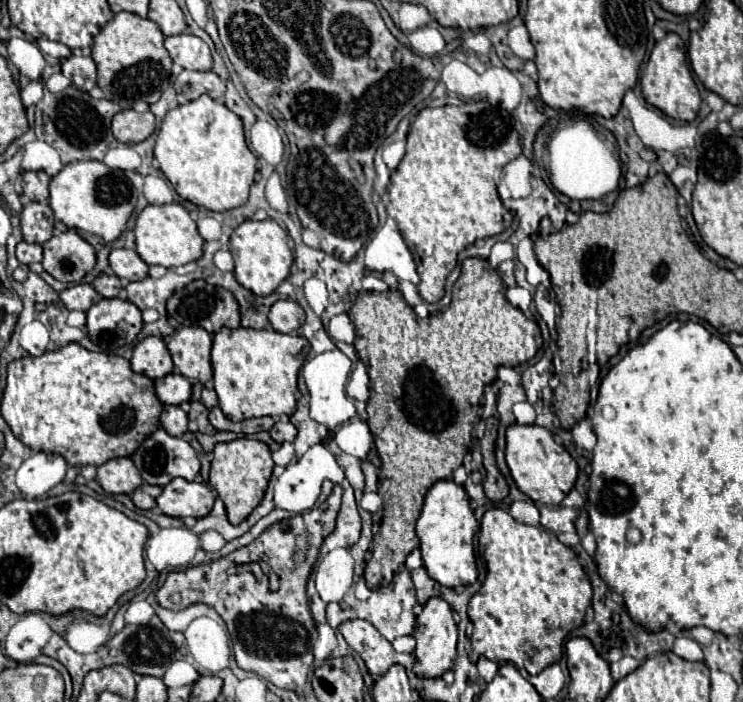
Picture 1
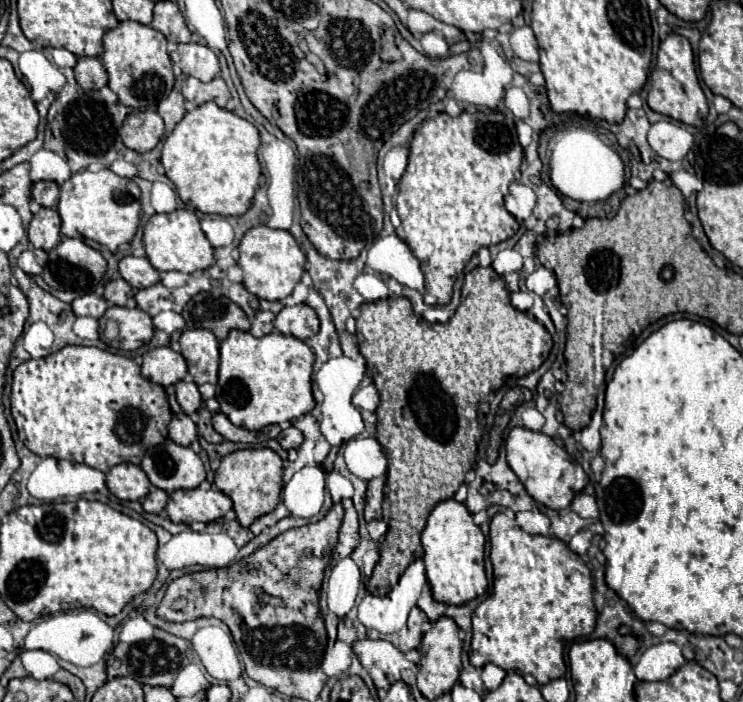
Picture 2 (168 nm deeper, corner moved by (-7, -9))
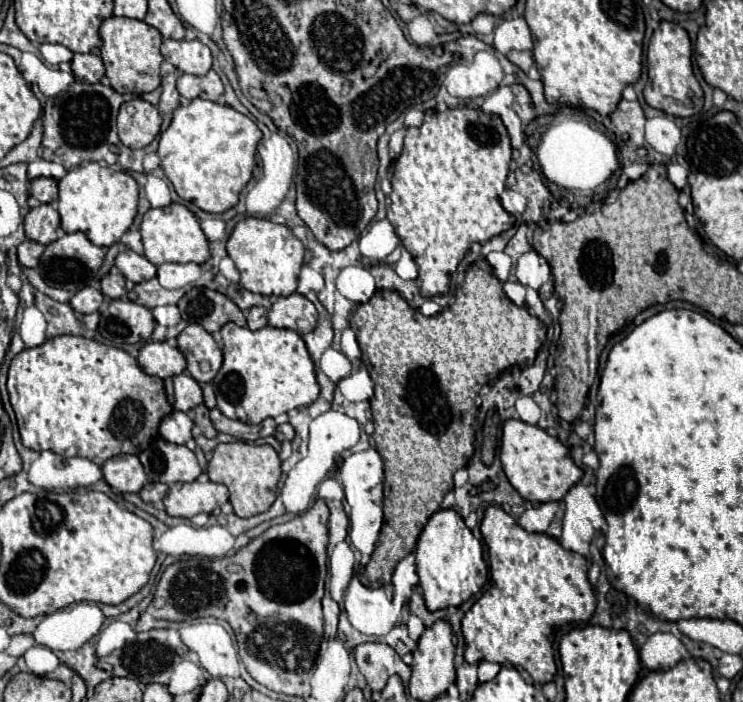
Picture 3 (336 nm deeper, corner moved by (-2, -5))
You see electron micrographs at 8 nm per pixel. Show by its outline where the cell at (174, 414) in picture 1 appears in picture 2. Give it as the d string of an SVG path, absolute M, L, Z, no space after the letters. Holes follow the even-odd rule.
M174 414L168 424L168 436L180 446L190 446L194 440L198 440L198 430L186 414Z

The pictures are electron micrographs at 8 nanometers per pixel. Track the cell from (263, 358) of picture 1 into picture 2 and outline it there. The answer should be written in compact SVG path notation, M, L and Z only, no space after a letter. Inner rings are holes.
M232 330L220 344L220 372L216 384L220 410L234 426L246 430L262 430L264 426L298 418L316 406L310 380L312 364L312 350L294 336L270 332L268 336L254 338L250 332Z

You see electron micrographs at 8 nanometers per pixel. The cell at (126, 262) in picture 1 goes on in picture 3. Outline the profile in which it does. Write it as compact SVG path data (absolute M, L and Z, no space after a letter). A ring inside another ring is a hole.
M133 250L121 252L121 254L115 258L115 266L119 268L119 272L121 272L127 280L131 280L131 282L135 282L135 284L139 284L139 282L143 282L143 280L151 280L151 278L155 278L155 274L157 274L157 266L151 264L145 256L133 252Z

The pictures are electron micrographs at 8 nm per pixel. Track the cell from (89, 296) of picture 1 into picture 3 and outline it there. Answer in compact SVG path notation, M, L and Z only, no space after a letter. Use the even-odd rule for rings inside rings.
M85 286L81 288L69 302L73 306L75 312L81 312L81 314L91 314L91 312L97 312L99 306L103 304L103 294L91 286Z

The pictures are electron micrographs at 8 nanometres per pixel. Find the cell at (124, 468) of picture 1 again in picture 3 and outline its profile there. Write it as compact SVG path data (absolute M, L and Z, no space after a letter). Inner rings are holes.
M119 454L103 464L107 484L119 492L139 492L149 480L135 454Z

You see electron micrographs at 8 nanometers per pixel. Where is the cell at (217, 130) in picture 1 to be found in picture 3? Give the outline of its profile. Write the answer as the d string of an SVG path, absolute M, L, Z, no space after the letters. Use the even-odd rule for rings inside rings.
M195 98L187 106L179 106L173 112L173 120L169 128L159 138L157 154L161 158L161 168L165 170L165 176L171 180L175 192L183 200L193 202L205 212L221 214L237 204L241 190L251 180L251 172L255 168L255 150L257 150L259 140L261 140L261 130L245 114L233 110L227 104L217 104L211 100Z

